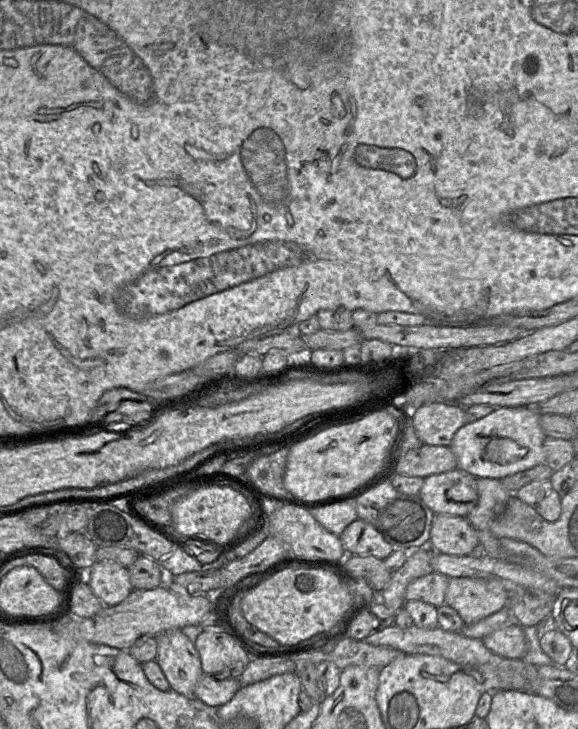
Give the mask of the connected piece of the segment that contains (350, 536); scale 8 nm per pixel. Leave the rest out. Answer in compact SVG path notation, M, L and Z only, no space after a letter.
M359 518L344 529L340 539L347 555L385 560L395 550L373 525Z

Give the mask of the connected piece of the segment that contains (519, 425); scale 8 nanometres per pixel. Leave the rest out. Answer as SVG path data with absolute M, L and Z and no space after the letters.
M497 407L487 416L468 422L455 433L450 448L457 468L476 478L501 480L544 464L546 435L539 424L540 414L529 407Z

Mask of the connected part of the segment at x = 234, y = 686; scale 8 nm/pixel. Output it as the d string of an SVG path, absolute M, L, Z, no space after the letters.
M203 674L194 689L194 697L209 706L220 706L229 702L241 688L239 678L217 678Z

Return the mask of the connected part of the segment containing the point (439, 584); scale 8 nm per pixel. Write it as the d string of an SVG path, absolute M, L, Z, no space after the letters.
M434 572L413 580L406 588L405 601L422 601L441 607L445 604L449 577Z

